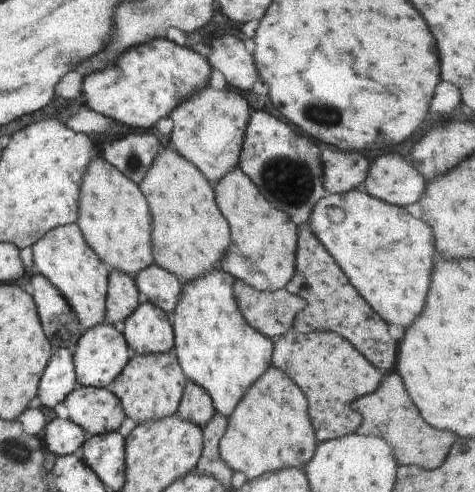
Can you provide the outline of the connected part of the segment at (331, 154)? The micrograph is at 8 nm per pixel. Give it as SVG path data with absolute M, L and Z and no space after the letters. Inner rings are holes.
M322 146L322 184L329 194L346 194L362 186L368 176L370 162L362 153L346 152Z

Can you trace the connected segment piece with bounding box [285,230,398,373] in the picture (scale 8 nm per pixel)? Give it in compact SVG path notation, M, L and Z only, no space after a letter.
M308 230L297 231L295 267L296 272L285 289L303 298L307 304L294 318L292 329L302 334L318 330L335 332L355 346L380 372L392 370L396 364L398 342L388 333L387 322L358 294L334 258Z

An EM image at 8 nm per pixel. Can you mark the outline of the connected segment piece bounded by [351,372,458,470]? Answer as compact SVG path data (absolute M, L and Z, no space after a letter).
M396 372L386 376L378 390L357 398L351 405L362 416L362 424L355 432L387 441L394 450L394 458L398 465L414 465L426 470L437 469L438 466L442 466L442 460L446 458L448 450L458 438L452 431L446 432L433 427L422 418L404 386L402 377Z

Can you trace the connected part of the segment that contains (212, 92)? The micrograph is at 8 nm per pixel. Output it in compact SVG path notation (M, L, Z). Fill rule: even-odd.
M208 84L206 88L192 92L172 110L170 120L173 130L169 144L215 185L224 174L239 166L250 111L248 102L238 92L232 92L227 87L216 90Z

